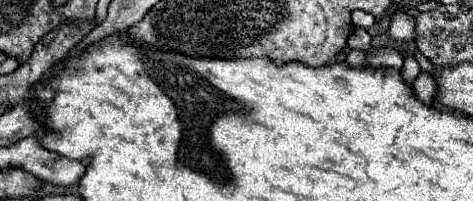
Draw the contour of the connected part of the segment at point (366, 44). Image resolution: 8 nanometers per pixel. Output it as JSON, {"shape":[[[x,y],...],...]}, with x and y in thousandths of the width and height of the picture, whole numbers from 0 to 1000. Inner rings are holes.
{"shape":[[[748,144],[740,194],[736,194],[736,234],[753,234],[753,244],[770,244],[778,254],[782,244],[782,174],[774,164],[774,144]]]}

